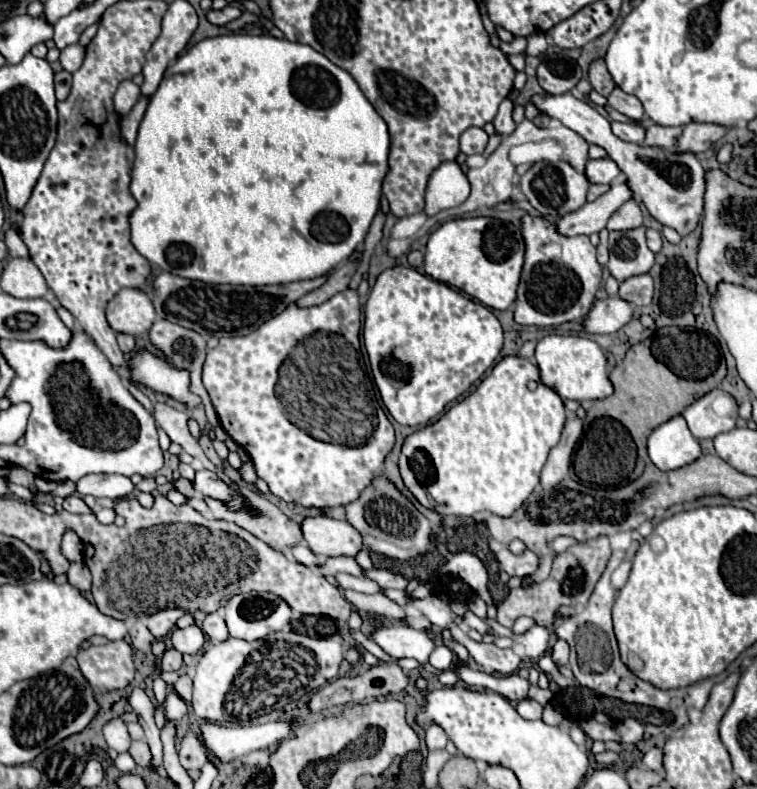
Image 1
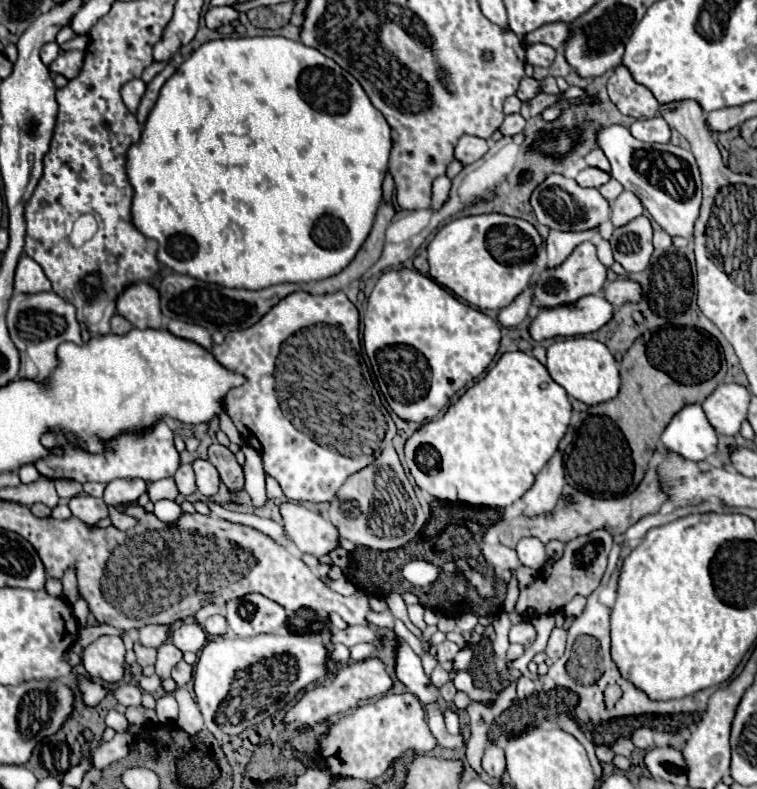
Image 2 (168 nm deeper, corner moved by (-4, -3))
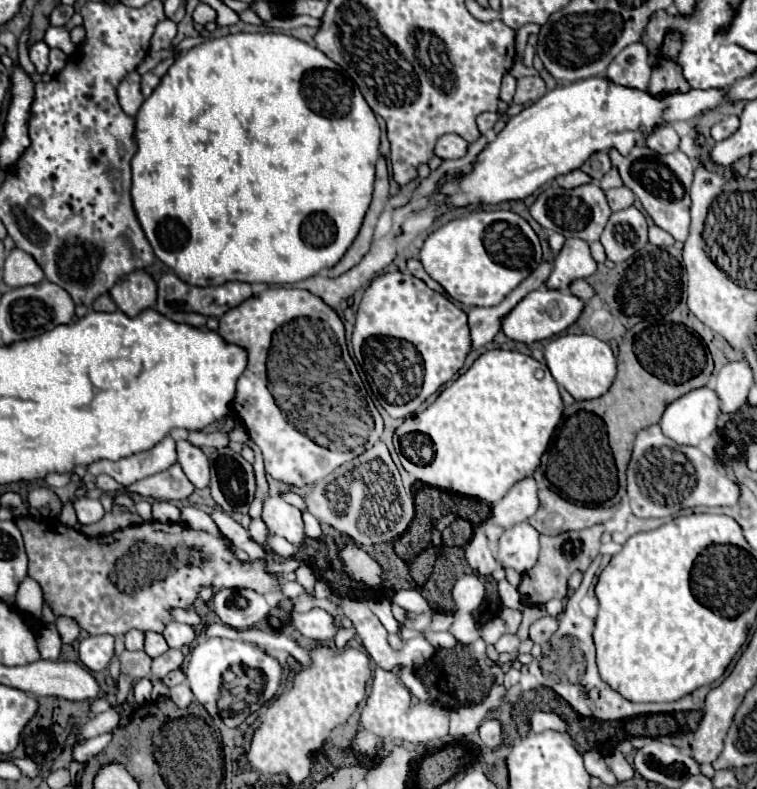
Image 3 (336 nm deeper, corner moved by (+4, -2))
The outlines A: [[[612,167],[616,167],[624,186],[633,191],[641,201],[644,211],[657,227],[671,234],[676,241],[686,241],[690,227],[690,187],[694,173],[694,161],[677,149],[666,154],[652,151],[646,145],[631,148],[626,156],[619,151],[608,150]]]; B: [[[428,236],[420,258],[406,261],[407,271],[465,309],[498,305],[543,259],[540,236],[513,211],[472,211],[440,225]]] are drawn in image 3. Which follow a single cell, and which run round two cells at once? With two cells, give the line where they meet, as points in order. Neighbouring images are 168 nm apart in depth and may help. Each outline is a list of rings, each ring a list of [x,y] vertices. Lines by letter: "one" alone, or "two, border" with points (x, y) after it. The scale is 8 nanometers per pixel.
A: one
B: two, border (420, 258), (419, 260), (424, 270), (445, 292)

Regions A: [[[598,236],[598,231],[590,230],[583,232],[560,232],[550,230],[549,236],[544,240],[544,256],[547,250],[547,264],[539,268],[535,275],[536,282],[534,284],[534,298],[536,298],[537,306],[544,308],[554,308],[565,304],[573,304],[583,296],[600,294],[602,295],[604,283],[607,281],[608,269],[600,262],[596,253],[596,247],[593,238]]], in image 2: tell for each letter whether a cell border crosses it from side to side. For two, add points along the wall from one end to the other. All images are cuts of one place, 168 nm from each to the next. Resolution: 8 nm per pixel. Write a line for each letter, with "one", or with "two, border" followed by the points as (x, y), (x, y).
A: two, border (592, 241), (583, 241), (555, 267), (543, 267)

